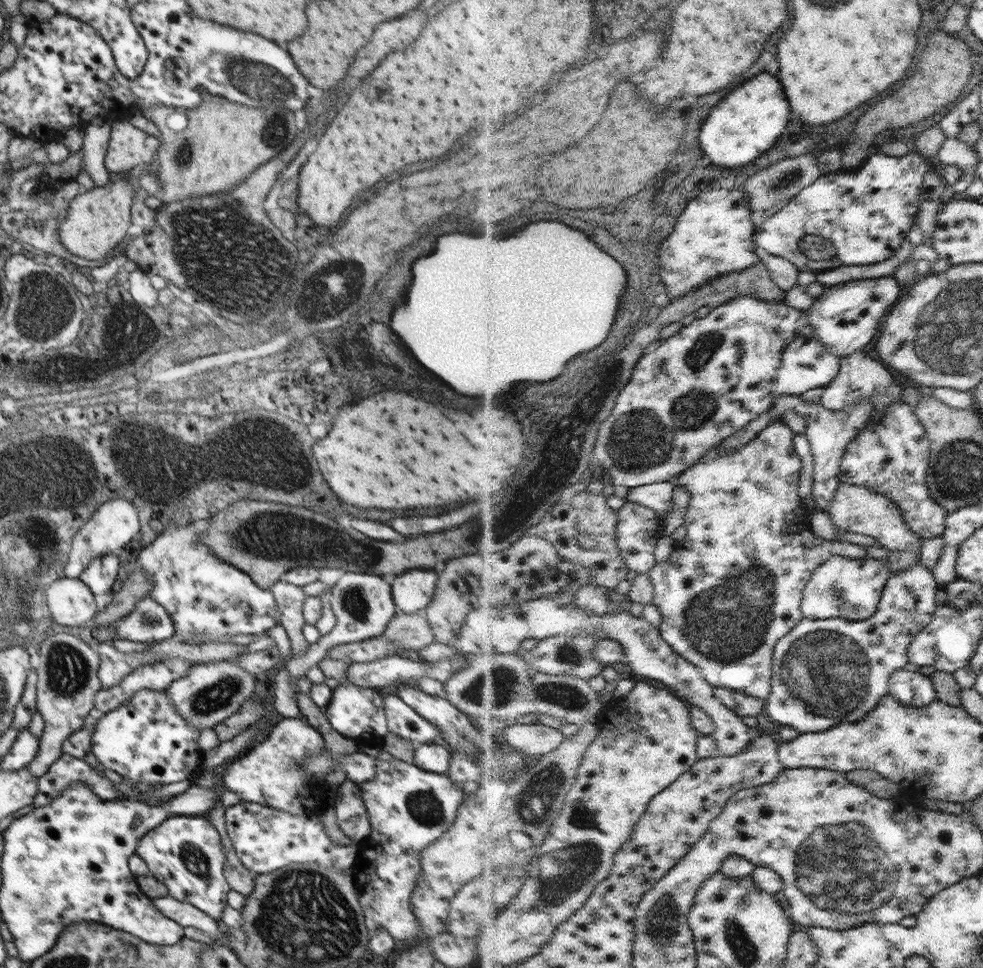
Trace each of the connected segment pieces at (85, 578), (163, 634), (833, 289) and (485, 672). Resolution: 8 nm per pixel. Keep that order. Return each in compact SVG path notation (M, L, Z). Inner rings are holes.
M102 554L90 558L88 568L80 574L79 579L86 583L96 596L106 596L112 591L112 586L118 578L120 562L117 554Z
M150 596L138 600L133 612L114 623L120 640L160 642L171 639L175 632L170 614Z
M894 274L876 279L860 279L826 286L822 295L815 299L810 308L810 325L834 354L841 358L862 352L880 332L880 324L891 314L898 298L905 295L900 281Z
M495 653L475 657L470 666L457 671L443 684L445 698L458 710L470 714L480 724L507 726L518 718L535 713L554 715L579 726L598 720L604 708L599 693L588 680L573 674L553 675L542 672L519 653Z

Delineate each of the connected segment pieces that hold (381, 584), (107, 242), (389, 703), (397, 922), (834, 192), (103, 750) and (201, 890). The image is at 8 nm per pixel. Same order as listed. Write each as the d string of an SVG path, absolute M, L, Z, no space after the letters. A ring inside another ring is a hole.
M340 572L336 577L335 586L329 592L329 602L336 618L334 629L326 635L322 635L317 643L309 647L304 657L292 659L287 663L286 670L290 672L290 680L294 688L296 698L301 698L298 688L298 679L308 672L313 666L326 657L326 652L334 646L360 642L373 637L381 636L398 613L398 609L392 598L392 588L382 578L382 575L370 573Z
M118 176L110 184L101 187L94 187L93 189L85 190L84 193L76 195L74 200L70 204L70 208L67 210L66 217L59 227L59 237L70 250L72 254L80 256L80 258L86 258L86 260L100 260L104 262L106 256L111 256L114 246L122 240L127 240L126 232L131 225L130 210L132 202L134 202L134 190L132 185L128 182L124 176Z
M397 695L383 699L388 731L417 744L441 741L440 730L408 707Z
M380 750L376 760L376 776L359 783L371 833L357 843L359 854L351 872L369 932L384 927L396 944L406 947L422 935L420 922L411 910L412 891L422 871L420 853L454 822L466 795L447 774L427 772L418 764L396 760L385 750Z
M877 153L864 165L854 169L841 169L825 173L815 184L806 188L796 198L785 204L783 208L759 227L756 244L766 249L770 255L784 256L792 260L800 270L820 273L842 265L878 264L892 258L904 241L909 239L920 214L923 201L920 190L926 180L926 172L930 164L926 164L926 156L911 153L907 156L889 156ZM808 235L822 236L834 242L838 248L838 256L824 260L814 260L802 252L802 240Z
M144 690L98 720L91 736L92 756L126 781L165 785L192 780L200 774L200 730L194 730L162 691Z
M180 815L176 818L167 818L162 821L162 824L146 832L146 835L138 839L136 854L146 862L150 875L156 880L160 880L168 888L168 895L175 900L186 902L198 908L220 923L222 912L227 906L226 895L231 888L223 872L226 853L222 848L221 836L216 827L205 816Z

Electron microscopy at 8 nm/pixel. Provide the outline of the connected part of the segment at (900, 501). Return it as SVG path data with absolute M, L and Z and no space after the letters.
M898 399L874 425L868 425L856 439L848 445L844 455L843 483L866 486L892 498L908 522L908 526L926 540L944 536L948 513L928 492L926 470L930 458L930 439L926 427L908 401Z

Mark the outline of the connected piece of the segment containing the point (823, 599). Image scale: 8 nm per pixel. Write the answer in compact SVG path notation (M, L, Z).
M872 555L856 558L856 560L848 556L832 556L826 564L822 564L822 567L814 572L812 580L804 590L804 600L802 600L804 618L869 620L878 613L892 575L892 567L888 560L878 560Z

